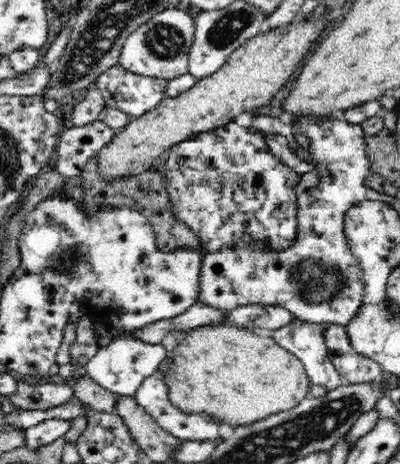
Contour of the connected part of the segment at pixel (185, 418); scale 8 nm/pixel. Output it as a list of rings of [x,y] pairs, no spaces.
[[[158,374],[147,376],[140,383],[134,397],[136,397],[136,403],[140,407],[144,407],[144,411],[152,415],[166,432],[182,441],[214,442],[214,440],[220,438],[221,424],[216,418],[212,418],[208,414],[188,414],[170,403],[170,399],[168,399],[168,387],[164,382],[164,378]]]

